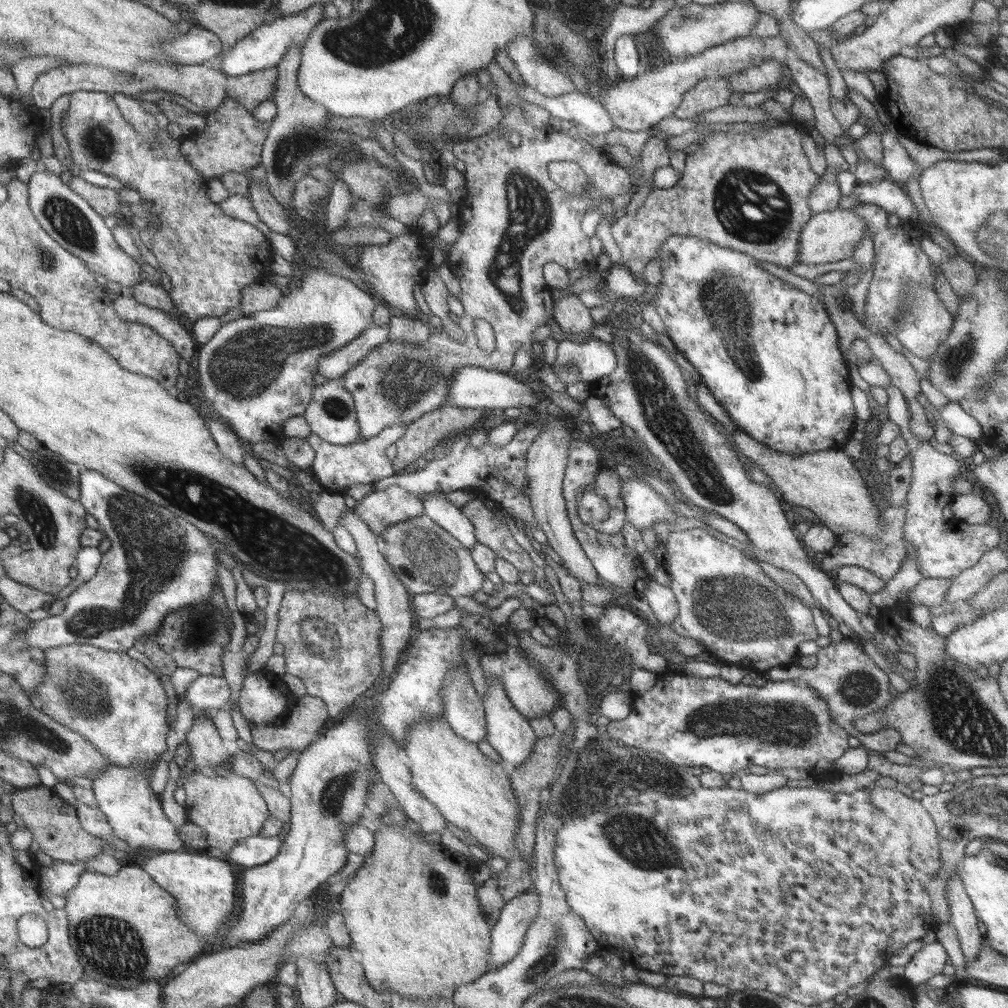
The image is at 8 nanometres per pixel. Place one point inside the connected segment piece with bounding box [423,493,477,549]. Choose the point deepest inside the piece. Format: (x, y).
(438, 508)

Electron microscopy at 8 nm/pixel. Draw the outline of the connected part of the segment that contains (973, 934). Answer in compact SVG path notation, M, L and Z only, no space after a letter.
M960 870L952 874L946 889L949 890L950 910L953 911L951 922L956 930L956 938L960 942L960 950L966 962L974 962L980 957L983 937L978 928L979 919L976 917L973 902L962 884Z

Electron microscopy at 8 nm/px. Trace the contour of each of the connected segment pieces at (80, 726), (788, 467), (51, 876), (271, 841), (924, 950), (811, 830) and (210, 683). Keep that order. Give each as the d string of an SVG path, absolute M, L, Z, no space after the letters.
M69 644L46 649L46 674L37 694L30 695L37 707L56 722L84 735L106 756L110 764L130 768L142 764L142 772L150 774L156 769L158 760L168 752L166 734L170 732L166 718L166 692L160 680L140 661L128 656L127 652L102 650L91 644Z
M701 381L693 384L695 394L698 397L698 402L701 402L718 422L722 422L722 426L726 426L726 430L730 430L730 437L734 440L738 450L746 456L746 459L752 460L756 467L759 467L764 474L767 474L768 481L775 485L775 488L782 490L782 498L788 505L804 506L814 512L815 521L826 525L834 534L841 535L844 533L856 533L856 535L864 535L864 537L876 537L874 534L878 530L878 520L880 520L880 510L870 502L870 494L868 488L862 480L862 476L858 474L858 470L854 468L852 460L848 454L844 454L841 450L820 450L817 453L802 454L801 456L793 456L784 454L781 451L773 450L766 446L765 443L757 442L756 439L751 438L746 434L745 430L734 422L730 417L729 411L726 407L721 405L721 401L706 387Z
M54 861L52 866L43 867L42 890L50 896L64 896L78 884L81 874L86 870L86 864L87 862L78 862L74 865L69 865Z
M258 835L244 839L228 853L228 859L247 869L271 862L279 854L283 844L278 835L272 837Z
M939 941L924 944L904 965L905 971L902 978L913 987L922 986L930 977L942 973L948 958L946 949Z
M784 786L777 790L756 796L742 790L730 787L699 787L694 791L685 791L680 798L664 798L660 802L650 802L648 804L630 804L625 806L610 806L604 812L594 812L585 818L574 819L572 822L562 824L557 830L557 838L555 839L554 854L556 856L556 866L561 878L562 887L565 888L569 906L581 918L592 932L594 938L600 943L601 949L617 952L624 963L630 963L636 966L637 969L648 969L650 972L665 974L667 976L688 976L704 982L712 982L728 987L732 992L742 991L744 989L752 990L768 990L774 994L784 995L786 998L793 999L794 1002L802 1003L806 1006L816 1006L821 1002L828 1002L834 999L836 994L842 994L846 990L854 990L854 986L864 986L870 982L870 978L874 978L874 973L882 970L882 966L890 967L890 962L893 960L894 952L900 948L906 947L913 940L922 940L922 938L930 938L930 930L936 930L935 918L935 902L934 898L928 894L928 890L924 890L924 882L922 882L922 874L918 874L918 868L910 864L910 838L906 834L906 830L894 823L878 807L874 807L872 803L860 803L850 794L842 794L842 792L828 792L816 788L790 788Z
M198 675L198 678L186 686L186 692L181 699L192 704L197 712L207 709L229 709L231 690L228 681L223 676Z

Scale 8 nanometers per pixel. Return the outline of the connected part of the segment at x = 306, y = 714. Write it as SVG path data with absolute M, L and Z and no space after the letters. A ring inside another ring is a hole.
M308 694L302 695L298 703L282 721L277 724L262 723L259 728L254 726L251 729L251 738L257 747L271 753L276 752L276 750L282 750L282 748L290 748L290 750L299 752L315 741L318 731L329 718L326 703L321 698Z

